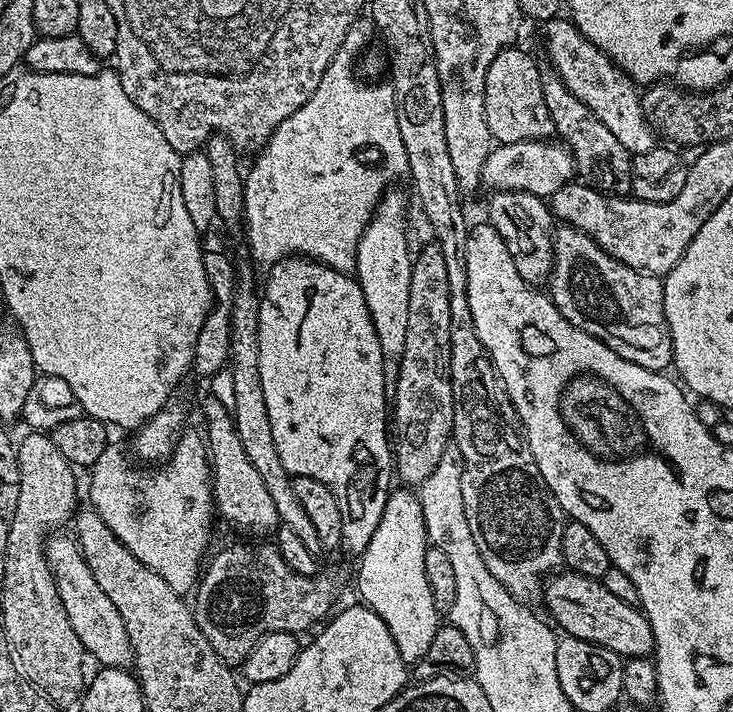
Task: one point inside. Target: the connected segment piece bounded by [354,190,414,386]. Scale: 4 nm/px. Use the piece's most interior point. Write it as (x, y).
(384, 263)

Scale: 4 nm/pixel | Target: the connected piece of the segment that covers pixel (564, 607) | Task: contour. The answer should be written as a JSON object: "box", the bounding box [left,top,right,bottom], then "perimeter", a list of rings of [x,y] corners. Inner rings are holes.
{"box":[542,570,654,658],"perimeter":[[[560,570],[543,581],[542,594],[542,604],[552,611],[551,619],[563,635],[582,638],[618,653],[621,658],[653,655],[654,634],[643,611],[635,604],[621,602],[600,580],[571,570]]]}

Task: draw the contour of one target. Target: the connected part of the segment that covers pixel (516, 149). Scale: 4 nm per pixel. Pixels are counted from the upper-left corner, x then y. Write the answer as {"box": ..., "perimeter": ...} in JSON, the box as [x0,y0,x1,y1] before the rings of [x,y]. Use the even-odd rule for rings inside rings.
{"box":[480,140,576,198],"perimeter":[[[523,140],[513,144],[497,143],[482,166],[480,183],[488,190],[529,192],[551,198],[555,192],[562,190],[562,186],[573,183],[575,176],[576,164],[563,144],[548,140]]]}

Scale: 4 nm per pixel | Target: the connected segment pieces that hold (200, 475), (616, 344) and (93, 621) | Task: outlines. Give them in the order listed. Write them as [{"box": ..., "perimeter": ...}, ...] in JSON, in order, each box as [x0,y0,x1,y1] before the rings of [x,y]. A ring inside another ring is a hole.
[{"box":[88,430,214,597],"perimeter":[[[191,430],[181,432],[180,440],[174,446],[172,455],[157,468],[160,468],[157,472],[139,472],[136,468],[128,468],[127,458],[116,449],[116,446],[108,447],[102,454],[102,458],[98,458],[98,462],[90,469],[90,475],[92,475],[92,481],[88,484],[88,496],[92,499],[89,500],[90,506],[100,515],[102,522],[106,522],[108,529],[119,538],[122,546],[126,546],[126,550],[130,550],[130,554],[134,554],[134,558],[138,558],[138,562],[142,562],[147,568],[154,570],[154,574],[158,574],[158,578],[166,578],[166,582],[170,582],[170,590],[174,590],[179,596],[187,597],[195,589],[202,576],[202,565],[206,560],[204,551],[208,548],[208,535],[212,532],[212,516],[214,517],[212,466],[209,461],[209,449],[205,437],[199,431],[198,433],[191,432]]]},{"box":[550,226,672,372],"perimeter":[[[571,226],[553,231],[552,249],[550,295],[559,312],[578,330],[586,330],[610,346],[614,354],[651,372],[664,372],[672,364],[672,339],[664,309],[663,279],[618,262],[586,233]]]},{"box":[44,535,132,668],"perimeter":[[[49,535],[44,546],[44,557],[48,569],[52,571],[58,598],[62,598],[62,610],[66,610],[66,618],[70,618],[70,630],[78,634],[78,642],[85,653],[105,668],[128,668],[132,664],[132,647],[126,626],[122,626],[122,616],[115,609],[114,602],[106,598],[102,586],[98,586],[94,574],[90,574],[90,566],[86,566],[75,539],[71,535]]]}]

